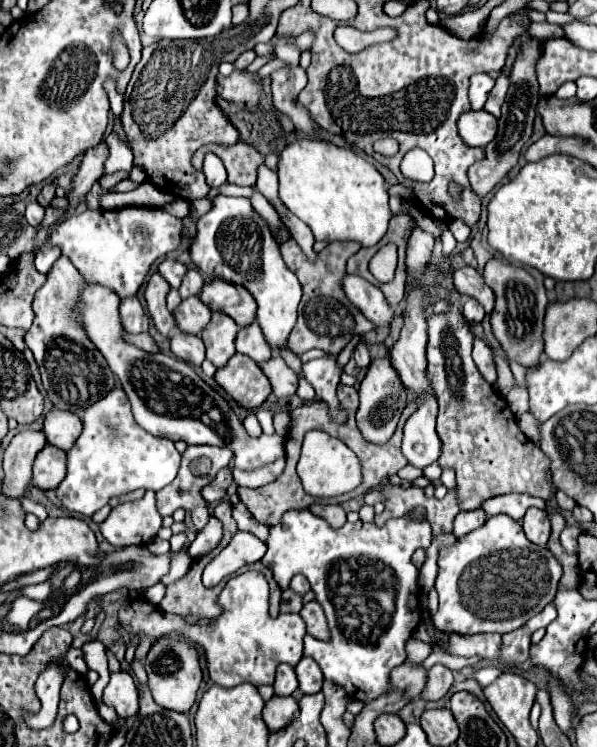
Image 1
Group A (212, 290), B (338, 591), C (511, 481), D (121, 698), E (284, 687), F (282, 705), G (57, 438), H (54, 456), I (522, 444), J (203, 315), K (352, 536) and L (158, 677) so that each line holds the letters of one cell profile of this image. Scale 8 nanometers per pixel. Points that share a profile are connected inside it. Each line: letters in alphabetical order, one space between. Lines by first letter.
A
B K
C I
D
E
F
G
H
J
L

